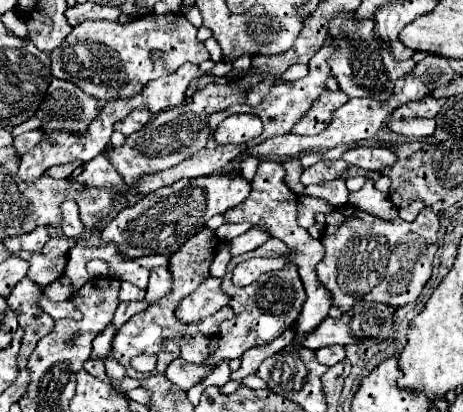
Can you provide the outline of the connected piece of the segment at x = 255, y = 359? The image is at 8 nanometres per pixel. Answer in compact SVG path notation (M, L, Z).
M288 327L288 329L286 329L280 337L276 337L274 341L248 349L248 351L244 353L244 357L242 357L242 367L240 367L238 371L234 371L230 377L236 379L236 381L240 381L240 379L244 379L246 375L256 373L258 365L260 365L264 359L268 359L268 357L272 357L274 353L278 353L280 349L284 349L288 343L292 343L292 339L294 339L294 327Z

